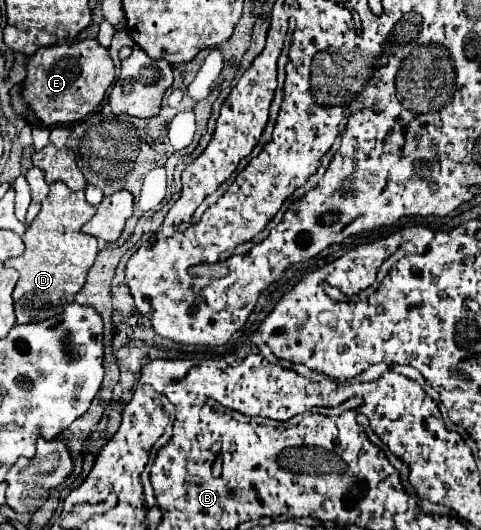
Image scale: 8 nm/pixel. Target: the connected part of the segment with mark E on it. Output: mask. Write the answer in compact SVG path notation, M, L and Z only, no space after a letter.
M95 39L59 43L39 49L27 63L27 79L23 99L47 127L71 125L89 115L103 99L105 91L115 81L115 65L109 51Z

